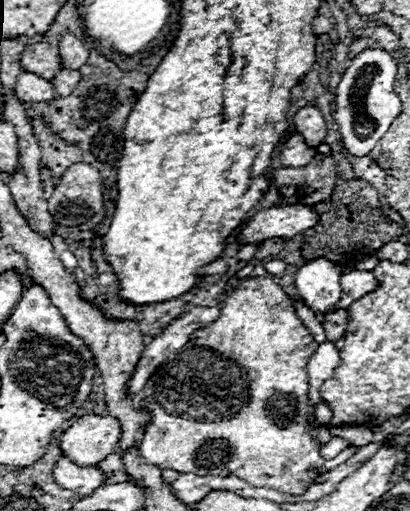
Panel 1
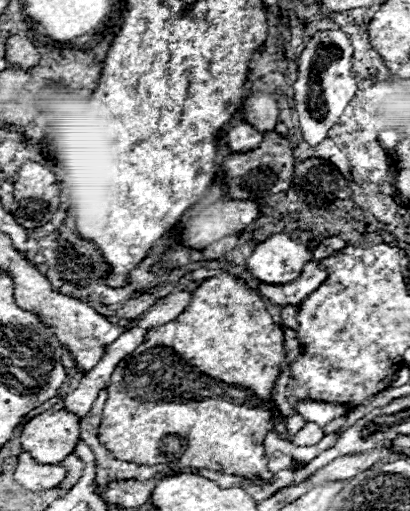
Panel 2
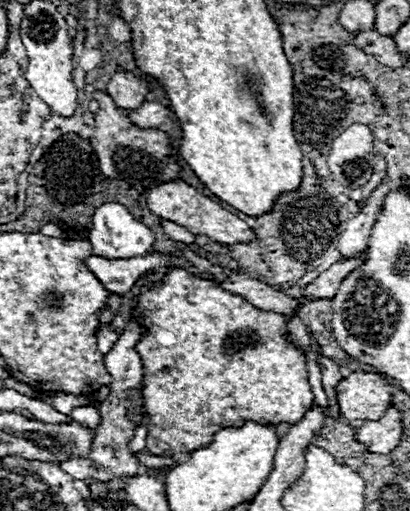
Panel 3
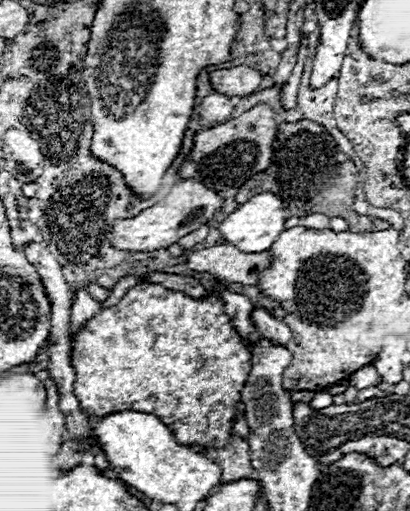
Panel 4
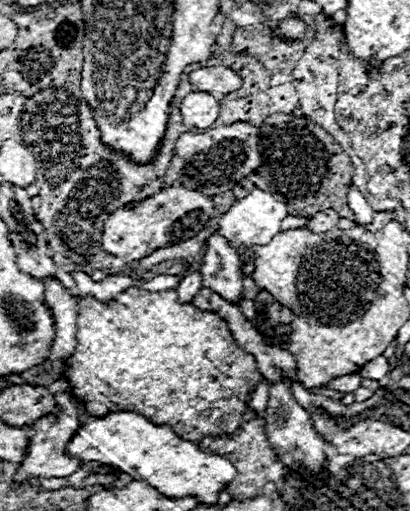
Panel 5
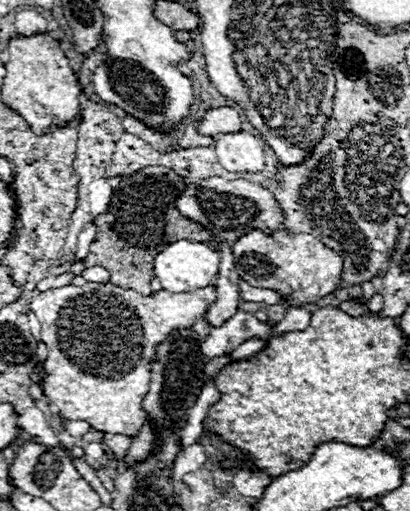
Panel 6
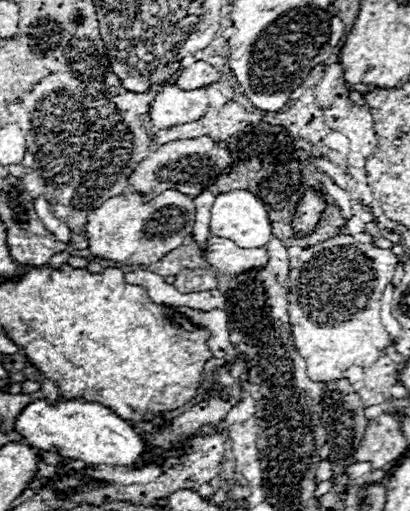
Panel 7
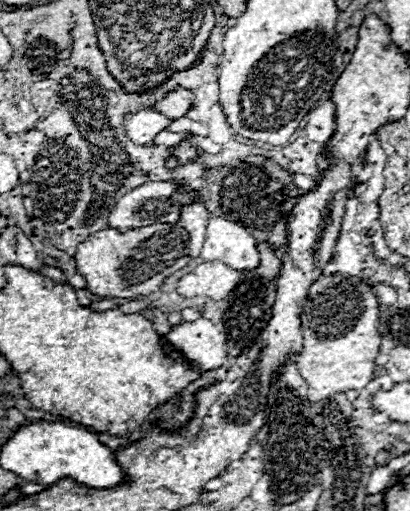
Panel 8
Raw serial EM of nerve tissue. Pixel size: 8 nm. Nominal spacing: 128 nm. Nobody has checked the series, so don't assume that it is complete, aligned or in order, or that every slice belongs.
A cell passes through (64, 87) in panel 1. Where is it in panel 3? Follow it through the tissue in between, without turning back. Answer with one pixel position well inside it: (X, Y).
(384, 50)

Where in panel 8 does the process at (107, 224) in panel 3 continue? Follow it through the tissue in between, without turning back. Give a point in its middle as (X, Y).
(227, 241)

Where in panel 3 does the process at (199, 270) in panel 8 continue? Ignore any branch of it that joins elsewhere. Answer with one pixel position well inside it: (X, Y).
(40, 306)

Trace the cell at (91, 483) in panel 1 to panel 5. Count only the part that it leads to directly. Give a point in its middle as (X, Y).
(8, 444)

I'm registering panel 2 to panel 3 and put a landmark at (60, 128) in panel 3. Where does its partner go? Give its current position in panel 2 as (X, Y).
(320, 143)

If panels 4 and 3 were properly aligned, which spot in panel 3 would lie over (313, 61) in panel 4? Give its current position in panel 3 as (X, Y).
(62, 70)

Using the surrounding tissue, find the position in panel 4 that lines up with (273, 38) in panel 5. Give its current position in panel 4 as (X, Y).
(281, 42)

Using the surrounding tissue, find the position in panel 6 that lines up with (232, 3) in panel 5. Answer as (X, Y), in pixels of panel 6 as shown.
(183, 48)

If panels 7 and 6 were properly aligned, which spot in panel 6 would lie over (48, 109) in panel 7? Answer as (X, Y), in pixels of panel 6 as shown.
(383, 150)

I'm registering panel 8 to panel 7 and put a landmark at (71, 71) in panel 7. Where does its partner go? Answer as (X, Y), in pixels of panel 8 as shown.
(69, 101)

